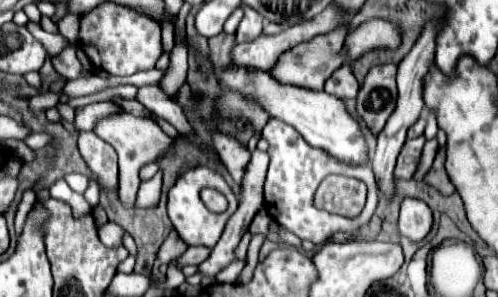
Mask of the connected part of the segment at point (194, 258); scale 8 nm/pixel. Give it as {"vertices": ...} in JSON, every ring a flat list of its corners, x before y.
{"vertices":[[188,247,186,253,178,257,178,269,186,265,200,265,208,255,210,255,210,249,206,247]]}

